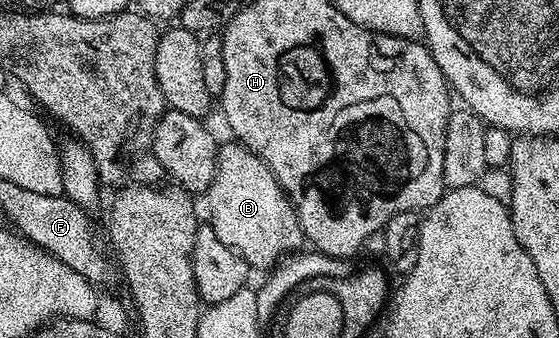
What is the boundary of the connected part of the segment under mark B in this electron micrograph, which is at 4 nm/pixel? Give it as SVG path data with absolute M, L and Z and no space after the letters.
M236 141L228 142L220 144L217 153L217 172L207 192L207 198L209 198L208 226L215 229L215 234L219 236L219 241L223 241L223 245L227 245L235 253L242 255L250 268L272 269L286 255L302 250L306 242L305 234L301 231L291 201L285 196L285 190L277 183L268 165L243 144Z

